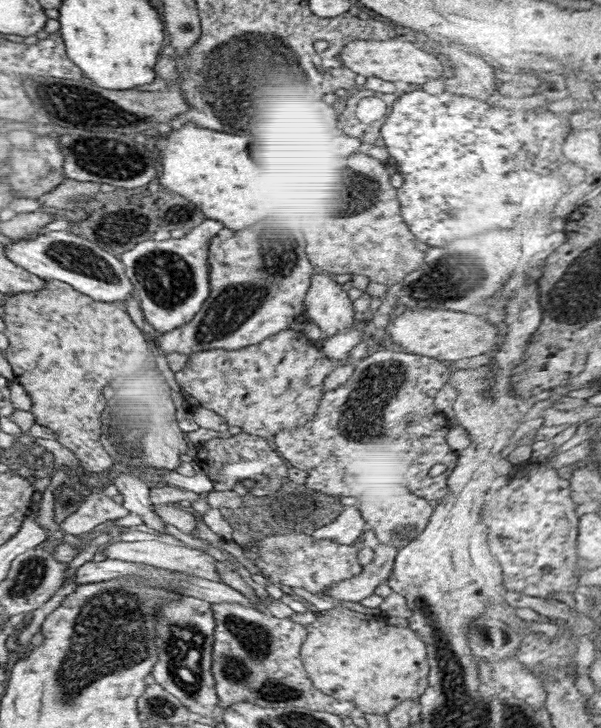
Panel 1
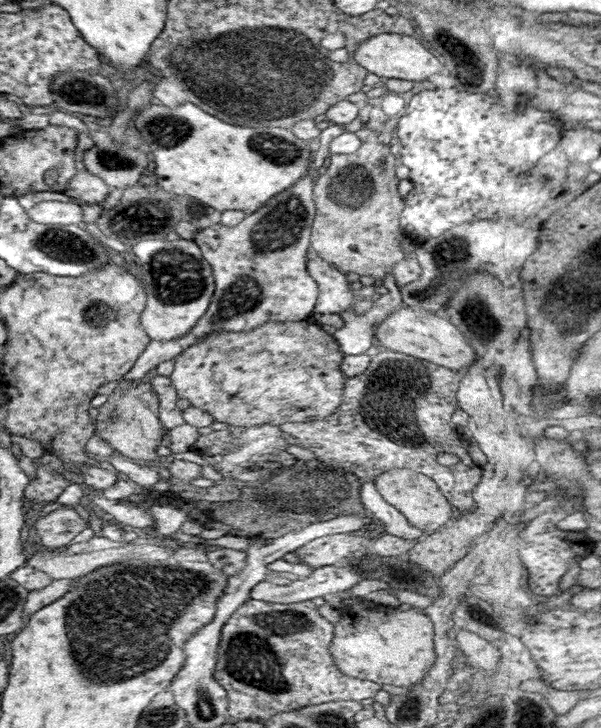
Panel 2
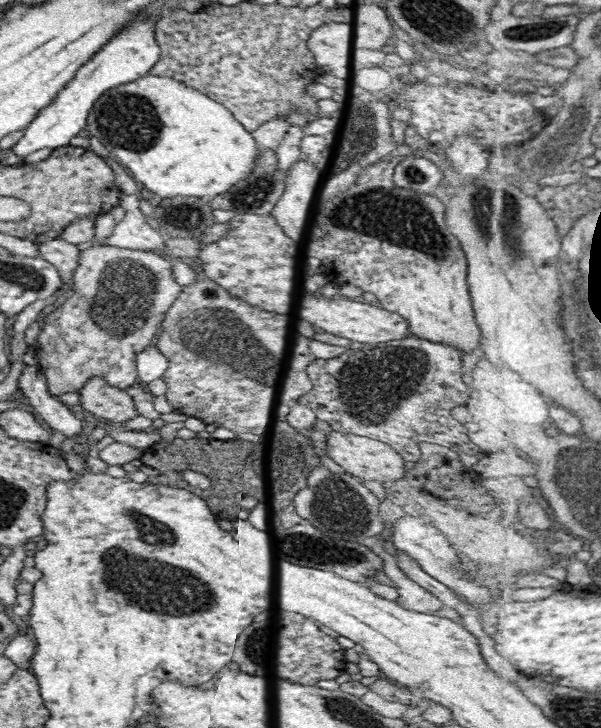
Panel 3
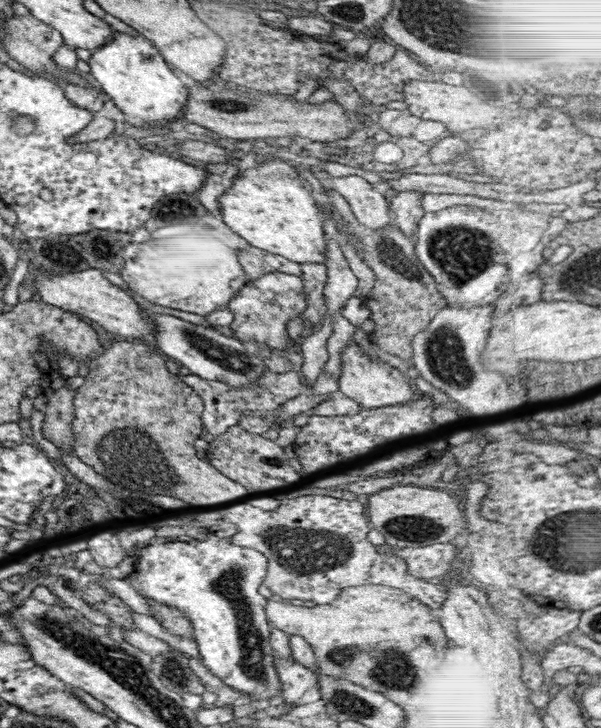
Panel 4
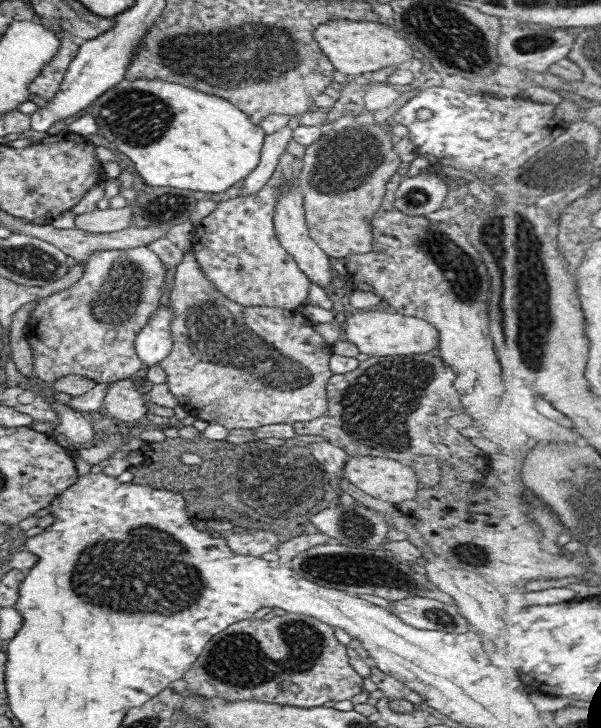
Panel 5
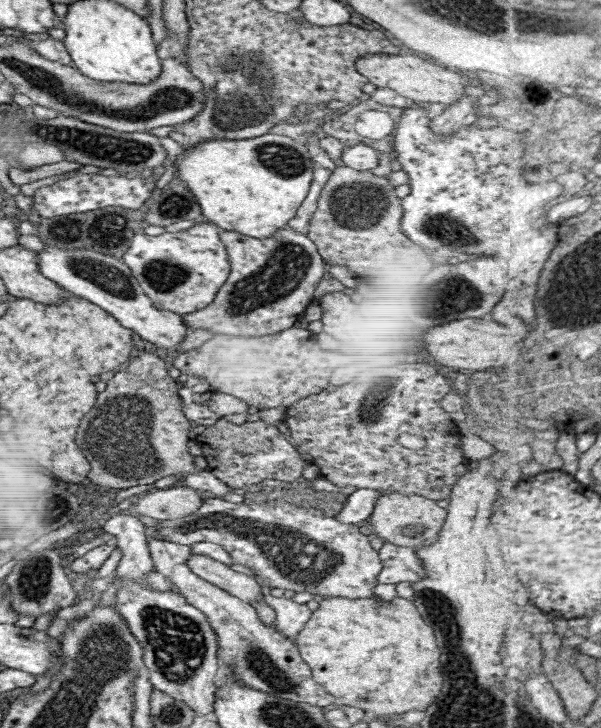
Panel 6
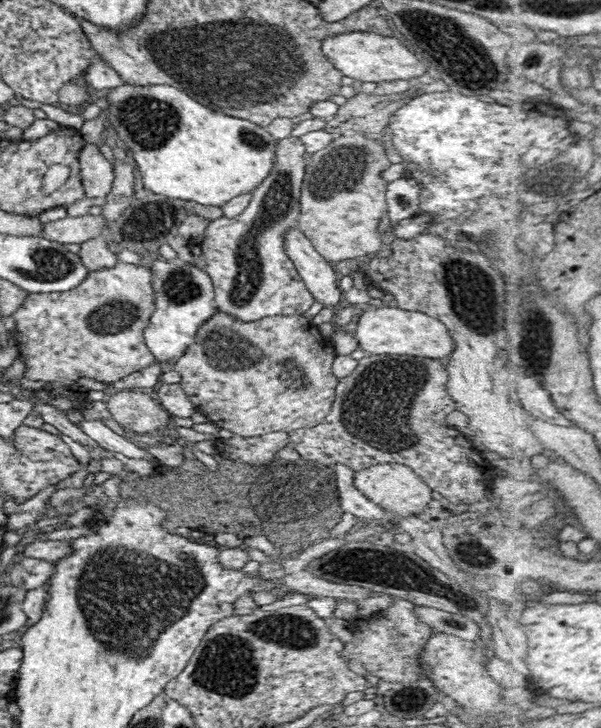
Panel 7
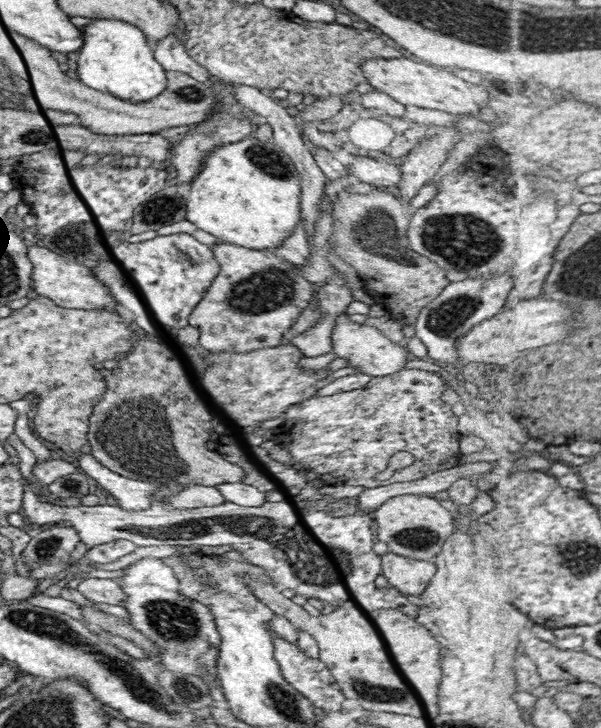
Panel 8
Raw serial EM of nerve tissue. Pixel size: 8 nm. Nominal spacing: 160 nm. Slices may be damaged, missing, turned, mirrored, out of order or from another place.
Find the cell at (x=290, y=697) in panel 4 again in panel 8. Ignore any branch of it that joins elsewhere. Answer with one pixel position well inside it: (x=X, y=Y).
(x=312, y=679)

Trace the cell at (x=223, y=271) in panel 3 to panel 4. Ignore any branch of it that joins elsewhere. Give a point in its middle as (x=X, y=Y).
(x=259, y=315)

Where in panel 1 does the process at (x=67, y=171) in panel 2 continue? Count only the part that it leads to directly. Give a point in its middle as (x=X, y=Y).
(x=37, y=172)

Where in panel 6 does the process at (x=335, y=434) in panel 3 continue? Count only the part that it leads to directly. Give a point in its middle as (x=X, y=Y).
(x=406, y=520)

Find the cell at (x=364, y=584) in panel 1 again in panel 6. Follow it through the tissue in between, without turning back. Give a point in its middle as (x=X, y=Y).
(x=399, y=564)

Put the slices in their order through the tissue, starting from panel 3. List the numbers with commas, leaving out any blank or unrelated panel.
3, 5, 7, 2, 1, 6, 8, 4

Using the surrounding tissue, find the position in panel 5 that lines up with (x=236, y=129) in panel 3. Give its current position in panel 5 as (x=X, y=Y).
(x=234, y=115)

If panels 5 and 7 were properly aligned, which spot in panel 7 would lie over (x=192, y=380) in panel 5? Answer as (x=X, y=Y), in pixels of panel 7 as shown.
(x=200, y=389)

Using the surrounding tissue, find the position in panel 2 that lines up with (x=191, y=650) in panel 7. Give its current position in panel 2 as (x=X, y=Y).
(x=214, y=639)

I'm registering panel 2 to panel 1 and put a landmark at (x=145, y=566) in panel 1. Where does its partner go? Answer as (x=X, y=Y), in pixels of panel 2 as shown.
(x=138, y=573)

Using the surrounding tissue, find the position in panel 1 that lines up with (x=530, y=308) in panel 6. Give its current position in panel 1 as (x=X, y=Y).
(x=539, y=302)

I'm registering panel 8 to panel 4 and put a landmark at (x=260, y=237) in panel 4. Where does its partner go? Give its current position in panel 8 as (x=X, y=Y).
(x=240, y=232)

